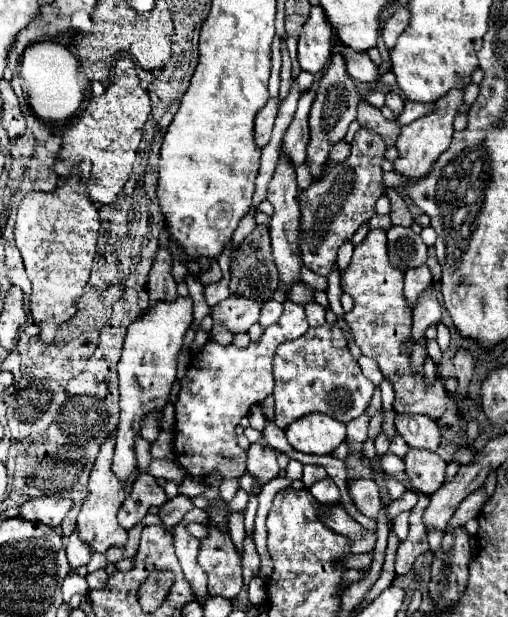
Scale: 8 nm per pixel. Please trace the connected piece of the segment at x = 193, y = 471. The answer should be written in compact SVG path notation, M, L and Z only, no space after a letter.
M286 300L284 314L272 326L268 326L258 342L248 344L246 348L238 348L234 344L220 346L218 342L207 342L206 346L196 356L194 362L182 380L182 388L176 402L176 458L178 464L188 472L192 478L206 478L212 472L218 472L222 478L240 478L246 472L246 450L242 450L236 442L236 426L248 414L250 406L262 402L272 394L274 380L272 380L272 356L276 348L286 342L300 338L308 330L308 320L304 316L304 308Z

